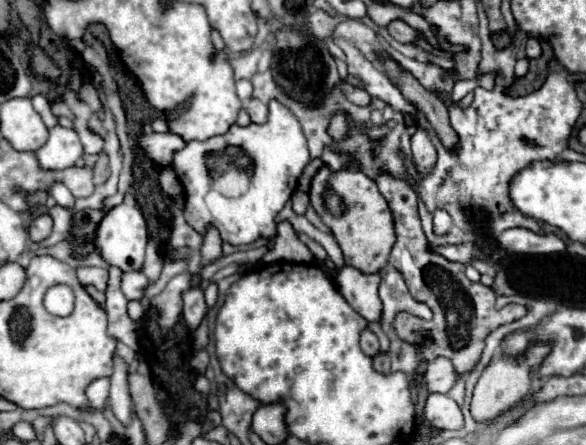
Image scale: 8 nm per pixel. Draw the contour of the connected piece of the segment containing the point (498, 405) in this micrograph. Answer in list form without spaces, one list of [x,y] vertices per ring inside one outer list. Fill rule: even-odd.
[[[540,344],[540,348],[532,348],[532,352],[528,352],[528,360],[520,360],[520,364],[512,364],[512,360],[504,360],[504,356],[498,356],[496,360],[492,360],[490,366],[482,372],[478,384],[474,386],[474,394],[470,402],[472,418],[476,422],[488,422],[498,418],[502,412],[510,410],[514,404],[518,404],[530,392],[532,374],[528,372],[528,368],[532,368],[532,364],[536,364],[536,360],[544,356],[544,352],[548,352],[548,348]]]

